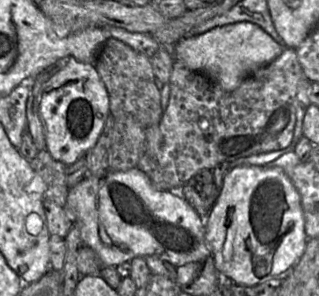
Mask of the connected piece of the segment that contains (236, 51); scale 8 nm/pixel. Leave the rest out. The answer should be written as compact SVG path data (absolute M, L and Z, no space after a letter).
M243 21L182 38L174 45L174 58L191 71L206 76L223 90L233 91L246 77L280 56L284 49L260 26Z

